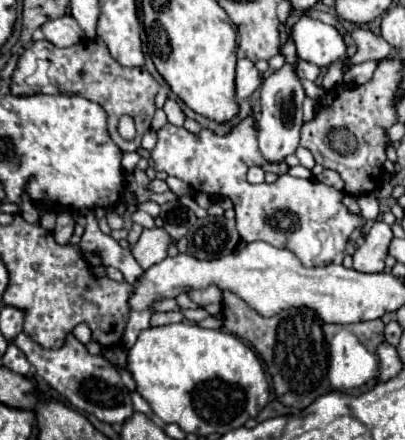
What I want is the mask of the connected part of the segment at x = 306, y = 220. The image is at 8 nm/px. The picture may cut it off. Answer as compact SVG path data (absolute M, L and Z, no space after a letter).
M253 116L241 120L227 134L215 134L209 128L203 128L199 134L191 134L185 128L165 124L161 130L157 130L157 144L151 150L151 158L155 162L155 170L163 170L167 172L167 176L175 176L187 182L193 192L203 192L215 198L227 196L235 208L235 220L241 240L263 240L277 248L287 248L301 260L305 268L321 264L341 264L349 234L355 228L363 226L361 218L351 214L343 204L345 192L337 188L333 188L333 216L329 218L323 214L325 204L329 208L329 198L325 202L325 194L329 196L329 190L323 182L279 176L279 180L273 184L249 184L245 178L247 170L251 166L263 164L263 156L257 148L257 130Z

